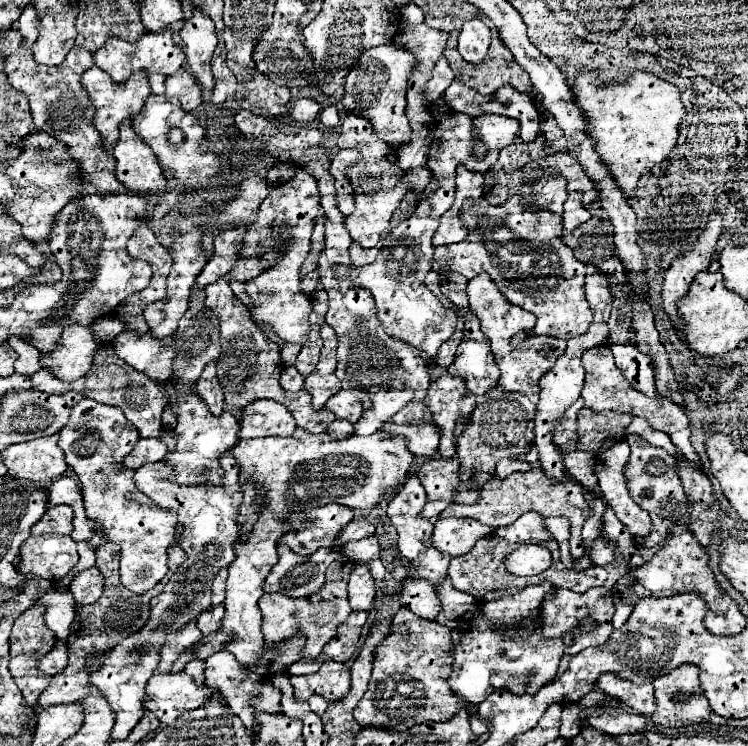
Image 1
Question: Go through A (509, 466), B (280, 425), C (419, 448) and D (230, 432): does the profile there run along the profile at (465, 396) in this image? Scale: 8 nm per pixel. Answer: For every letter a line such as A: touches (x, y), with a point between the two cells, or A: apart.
A: apart
B: apart
C: touches (439, 441)
D: apart

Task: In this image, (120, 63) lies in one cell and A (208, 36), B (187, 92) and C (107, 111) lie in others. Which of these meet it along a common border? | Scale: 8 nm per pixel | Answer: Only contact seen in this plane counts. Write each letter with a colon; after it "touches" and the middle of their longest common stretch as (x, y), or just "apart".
A: touches (184, 52)
B: touches (175, 72)
C: touches (117, 82)

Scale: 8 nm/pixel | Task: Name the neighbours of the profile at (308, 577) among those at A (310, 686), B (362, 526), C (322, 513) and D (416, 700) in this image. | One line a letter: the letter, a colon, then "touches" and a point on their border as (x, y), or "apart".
A: apart
B: touches (334, 551)
C: touches (298, 553)
D: apart

